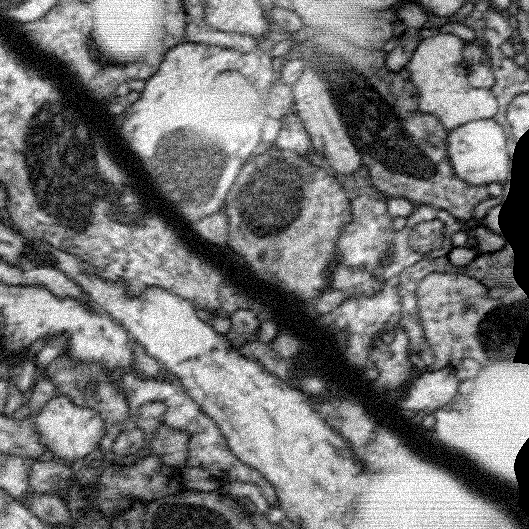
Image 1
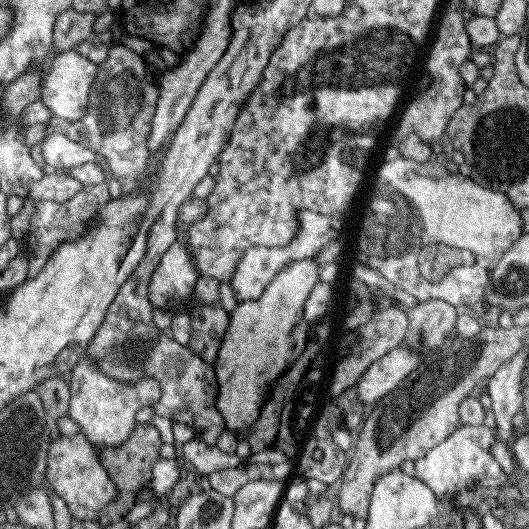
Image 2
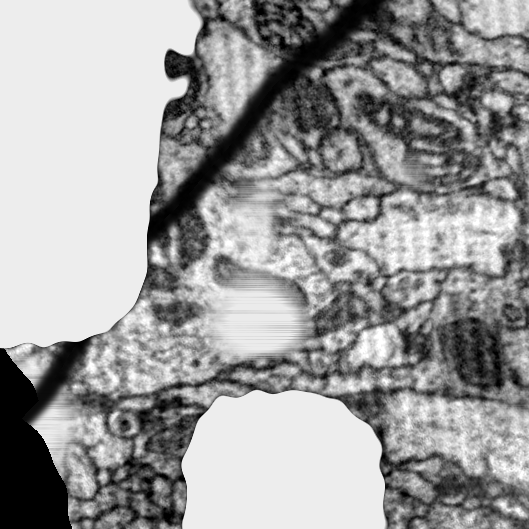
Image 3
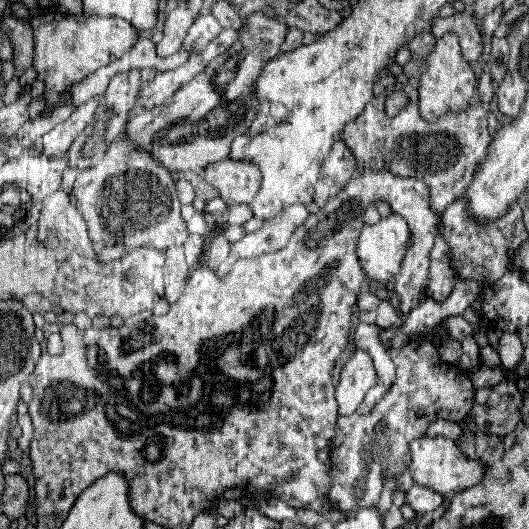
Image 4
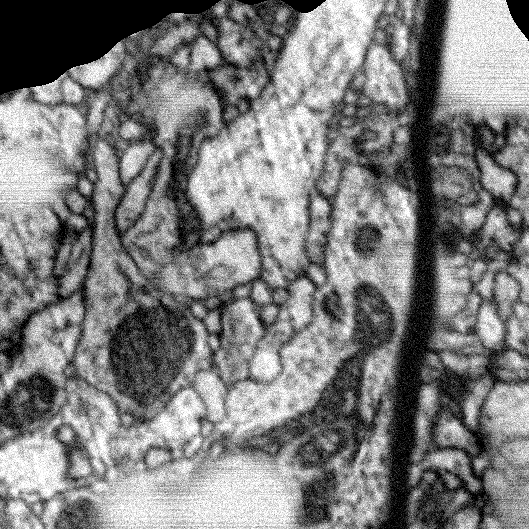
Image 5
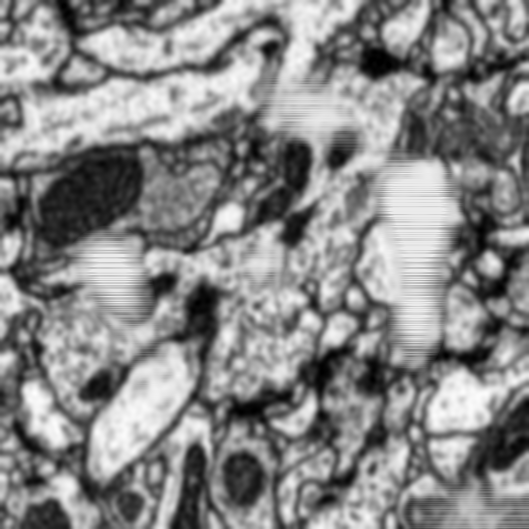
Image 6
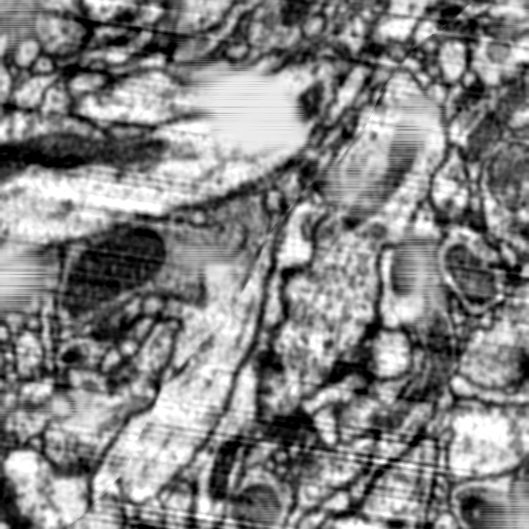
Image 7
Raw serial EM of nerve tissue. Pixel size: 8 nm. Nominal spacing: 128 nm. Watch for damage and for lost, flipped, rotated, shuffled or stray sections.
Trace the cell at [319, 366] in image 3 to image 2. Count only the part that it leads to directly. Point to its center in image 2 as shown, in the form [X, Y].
[191, 209]

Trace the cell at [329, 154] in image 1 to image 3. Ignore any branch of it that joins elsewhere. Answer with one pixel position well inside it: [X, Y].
[403, 82]

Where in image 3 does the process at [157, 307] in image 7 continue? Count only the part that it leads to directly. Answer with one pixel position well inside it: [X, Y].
[334, 194]

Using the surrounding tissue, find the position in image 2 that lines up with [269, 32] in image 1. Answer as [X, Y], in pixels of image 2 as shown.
[517, 295]

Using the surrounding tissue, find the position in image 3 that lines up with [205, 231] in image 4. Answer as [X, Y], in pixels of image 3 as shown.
[319, 198]

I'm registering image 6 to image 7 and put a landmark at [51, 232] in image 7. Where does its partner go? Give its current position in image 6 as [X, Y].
[27, 172]

